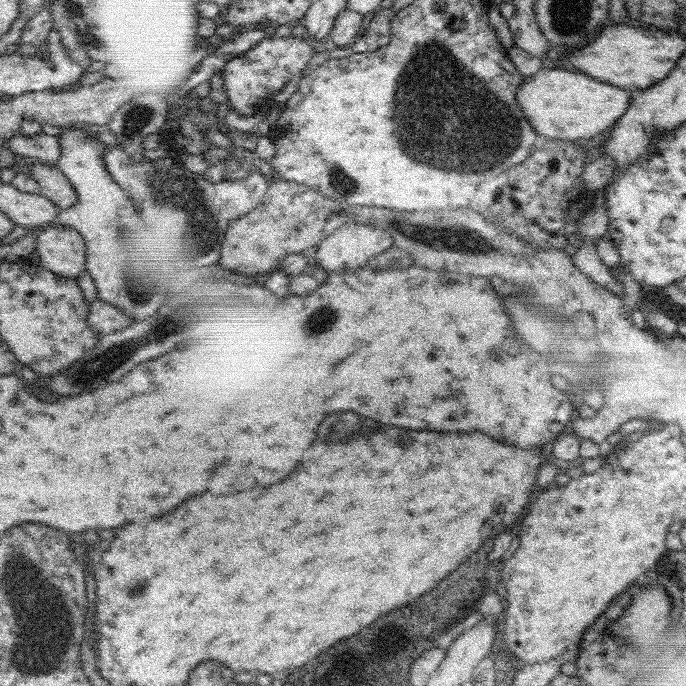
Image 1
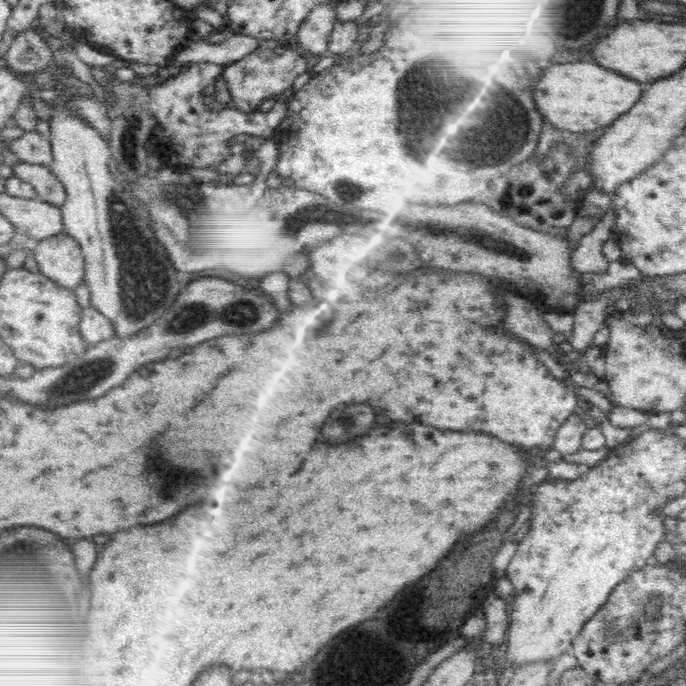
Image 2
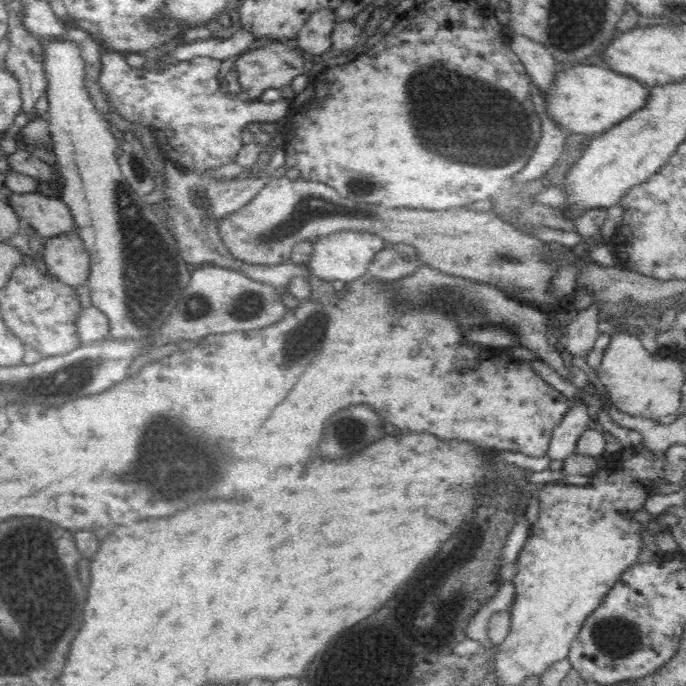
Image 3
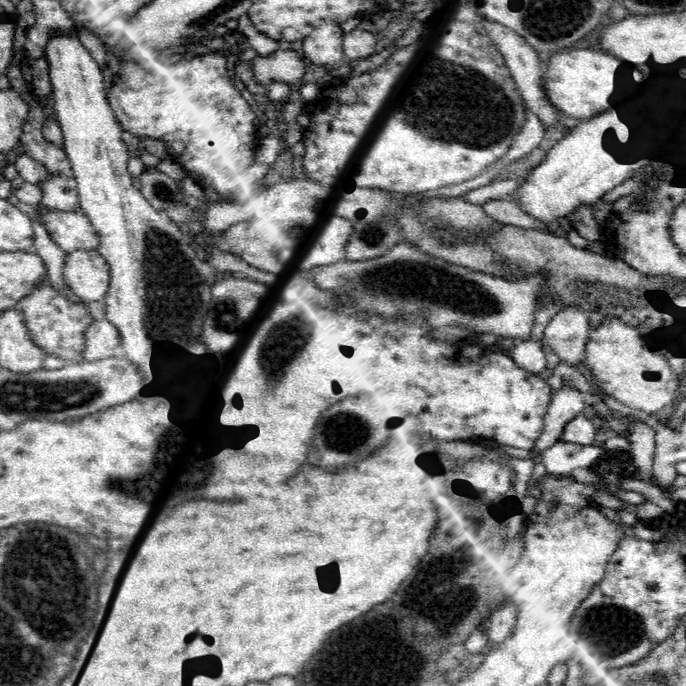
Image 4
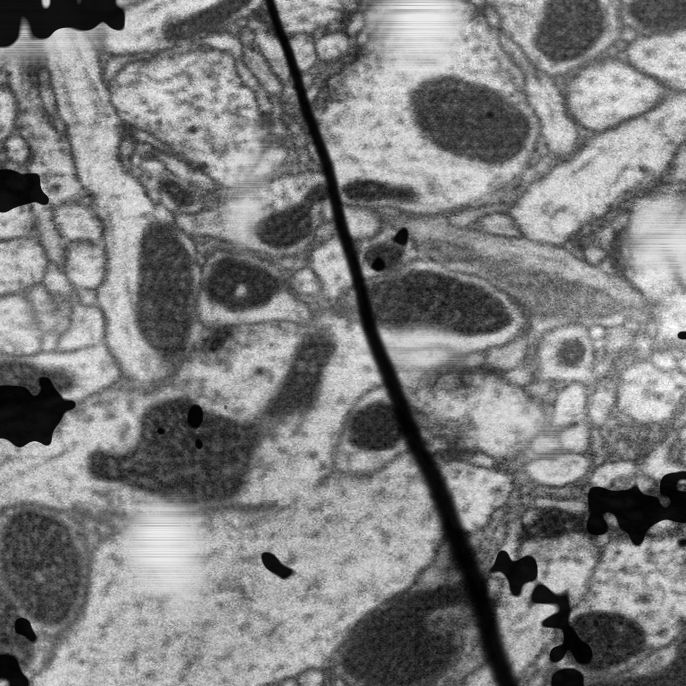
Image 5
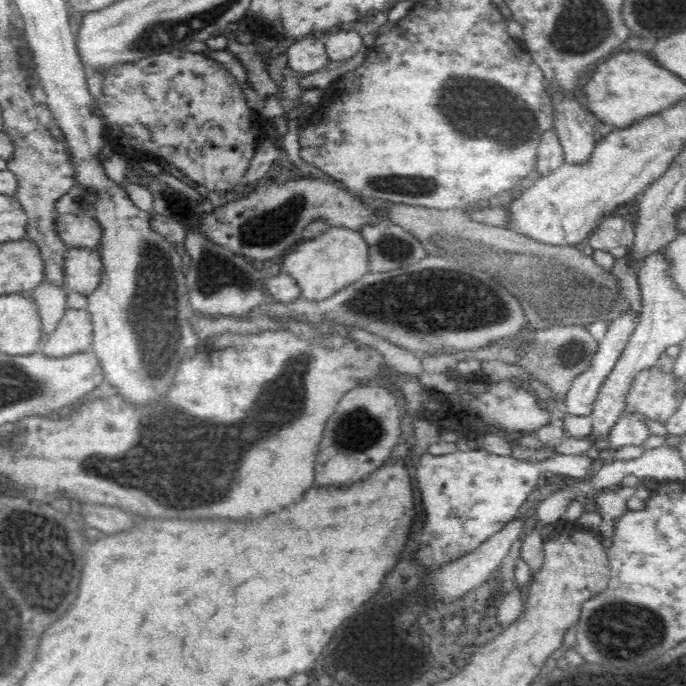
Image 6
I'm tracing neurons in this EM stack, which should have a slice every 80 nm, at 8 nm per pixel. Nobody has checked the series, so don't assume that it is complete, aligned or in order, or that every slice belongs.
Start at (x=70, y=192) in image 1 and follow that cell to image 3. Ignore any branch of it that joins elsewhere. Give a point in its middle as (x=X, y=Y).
(x=23, y=162)

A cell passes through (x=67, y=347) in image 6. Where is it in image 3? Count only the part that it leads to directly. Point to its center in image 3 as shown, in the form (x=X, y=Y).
(x=92, y=325)

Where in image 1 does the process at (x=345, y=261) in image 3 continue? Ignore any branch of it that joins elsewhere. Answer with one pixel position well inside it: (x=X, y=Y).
(x=350, y=248)

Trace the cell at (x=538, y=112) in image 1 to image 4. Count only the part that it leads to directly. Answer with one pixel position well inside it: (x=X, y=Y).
(x=581, y=84)

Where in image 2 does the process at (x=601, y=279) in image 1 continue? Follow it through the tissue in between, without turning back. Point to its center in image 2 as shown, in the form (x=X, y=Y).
(x=588, y=258)

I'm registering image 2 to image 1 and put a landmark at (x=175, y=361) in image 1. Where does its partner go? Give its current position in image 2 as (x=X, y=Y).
(x=172, y=367)

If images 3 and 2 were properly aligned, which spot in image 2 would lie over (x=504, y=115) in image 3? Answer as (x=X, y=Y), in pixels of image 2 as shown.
(x=506, y=109)

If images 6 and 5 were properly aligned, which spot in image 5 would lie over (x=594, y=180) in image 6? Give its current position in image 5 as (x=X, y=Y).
(x=584, y=183)

